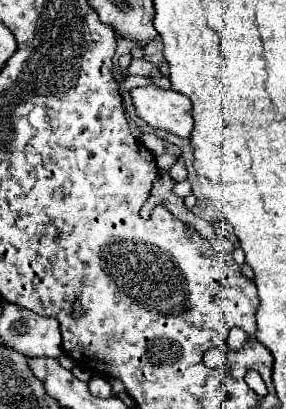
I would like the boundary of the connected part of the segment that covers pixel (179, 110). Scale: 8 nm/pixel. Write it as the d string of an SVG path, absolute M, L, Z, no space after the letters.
M148 84L142 88L132 88L130 96L136 116L148 122L152 128L166 130L182 138L190 136L194 128L192 102L184 94Z

